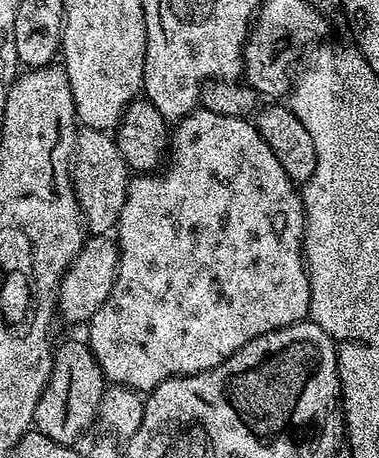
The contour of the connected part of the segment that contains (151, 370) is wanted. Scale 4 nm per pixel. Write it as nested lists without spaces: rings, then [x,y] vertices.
[[[194,109],[172,128],[171,142],[167,150],[167,166],[164,170],[160,173],[138,174],[129,181],[129,192],[123,201],[123,209],[115,228],[115,242],[119,252],[117,280],[113,283],[107,301],[99,305],[99,309],[87,324],[89,348],[95,361],[99,361],[106,380],[118,387],[129,387],[132,391],[148,393],[168,379],[194,375],[219,365],[224,359],[243,349],[243,345],[255,341],[255,337],[263,337],[263,333],[271,333],[275,329],[302,322],[309,314],[311,301],[309,272],[303,254],[304,241],[305,206],[301,203],[300,190],[293,180],[287,177],[283,165],[279,165],[279,157],[271,153],[271,145],[263,141],[256,126],[249,119]]]

